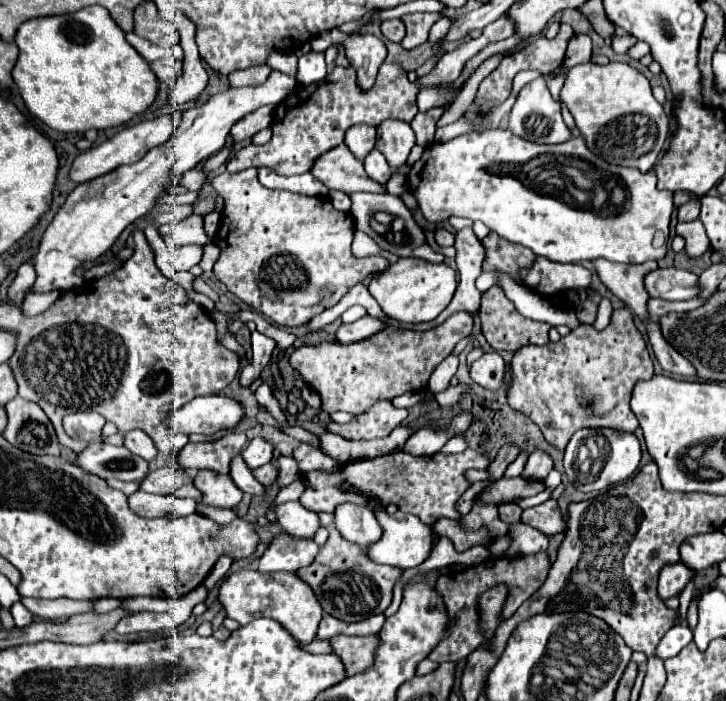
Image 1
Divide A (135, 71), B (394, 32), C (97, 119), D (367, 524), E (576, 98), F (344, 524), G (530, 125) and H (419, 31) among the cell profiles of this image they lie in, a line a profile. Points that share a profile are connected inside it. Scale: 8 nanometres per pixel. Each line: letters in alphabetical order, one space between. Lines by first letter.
A C
B
D F
E
G
H

